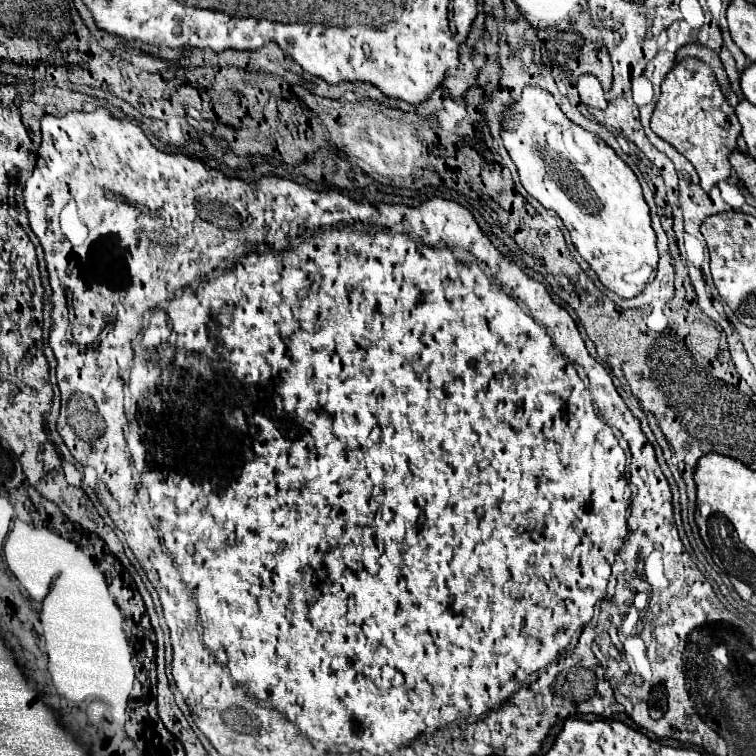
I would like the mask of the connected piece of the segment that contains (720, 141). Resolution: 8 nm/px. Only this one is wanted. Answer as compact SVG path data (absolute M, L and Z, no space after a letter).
M684 58L662 80L662 94L650 118L652 130L686 156L700 176L700 186L708 192L720 180L728 180L732 166L728 156L736 150L740 124L734 108L726 102L714 72L698 58Z

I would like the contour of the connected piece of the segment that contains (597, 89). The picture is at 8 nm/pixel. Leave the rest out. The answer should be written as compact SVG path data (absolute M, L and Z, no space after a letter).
M584 74L578 78L578 92L580 92L580 98L586 106L594 106L594 108L606 108L606 98L604 98L604 90L598 82L596 76L590 76L590 74Z

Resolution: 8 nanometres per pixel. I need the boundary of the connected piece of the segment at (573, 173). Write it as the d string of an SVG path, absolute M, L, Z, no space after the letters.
M526 86L522 90L522 96L510 104L508 126L502 128L500 138L518 168L520 184L544 208L550 208L558 214L558 218L568 228L578 254L598 274L600 282L620 298L638 296L644 286L656 276L658 250L656 234L650 224L650 208L642 196L642 186L630 166L600 136L590 134L588 130L568 120L558 108L552 94L542 90L540 86Z

